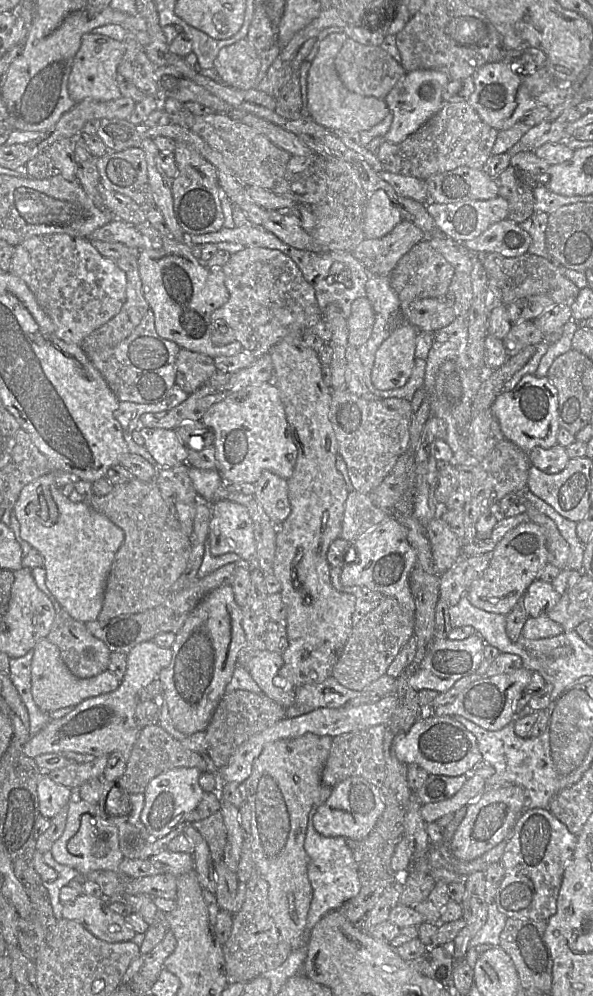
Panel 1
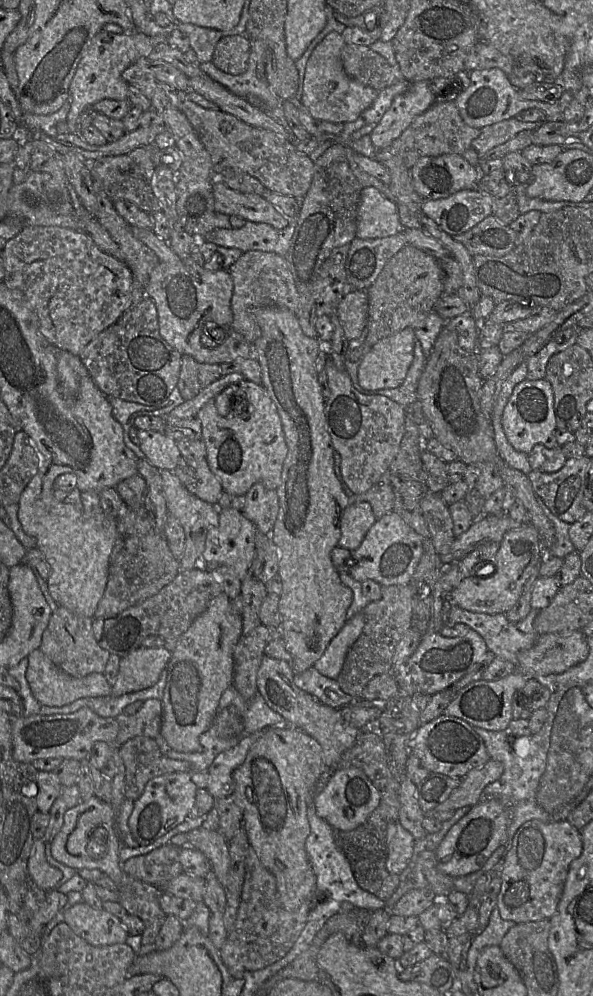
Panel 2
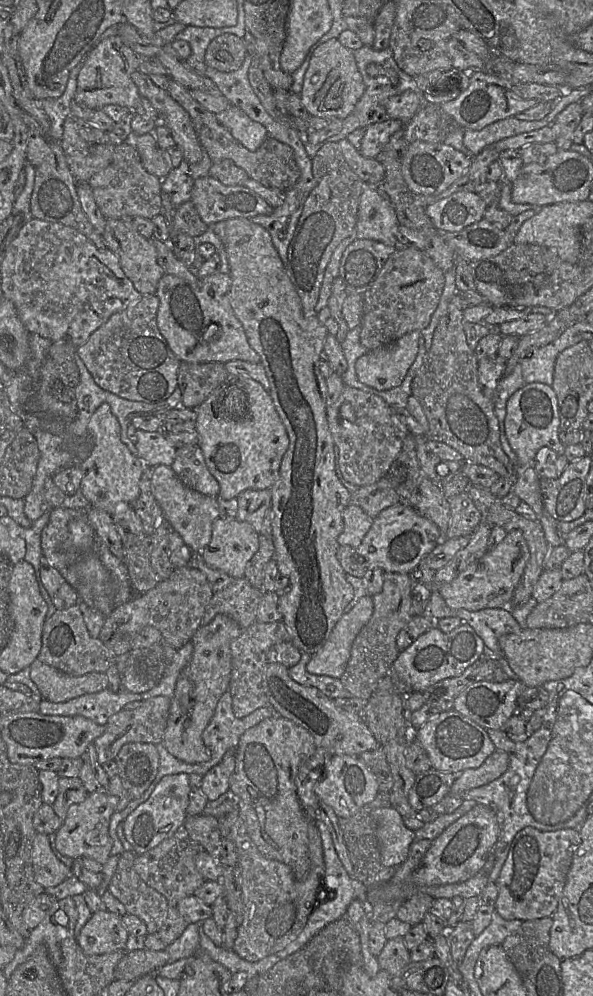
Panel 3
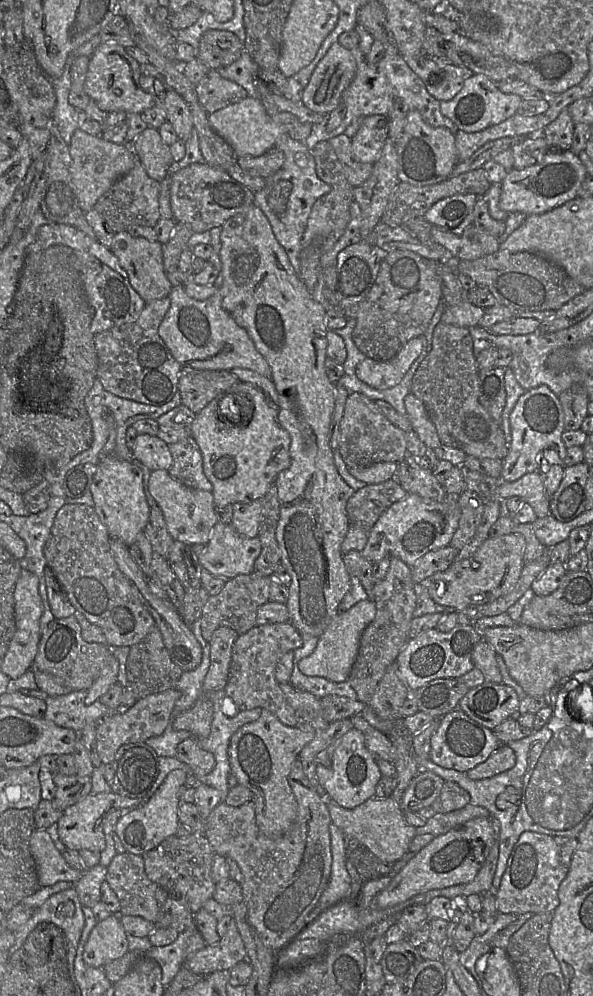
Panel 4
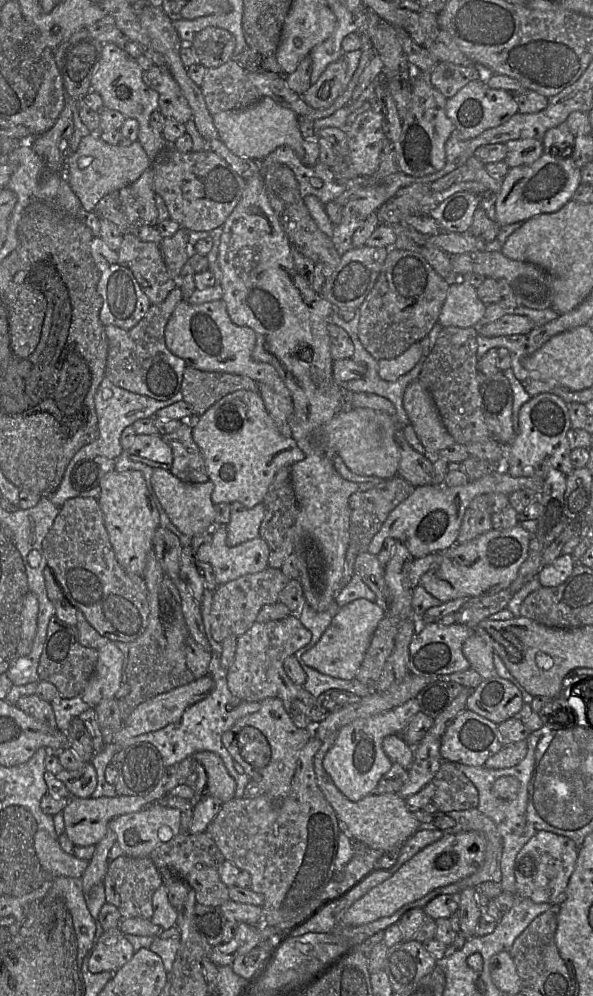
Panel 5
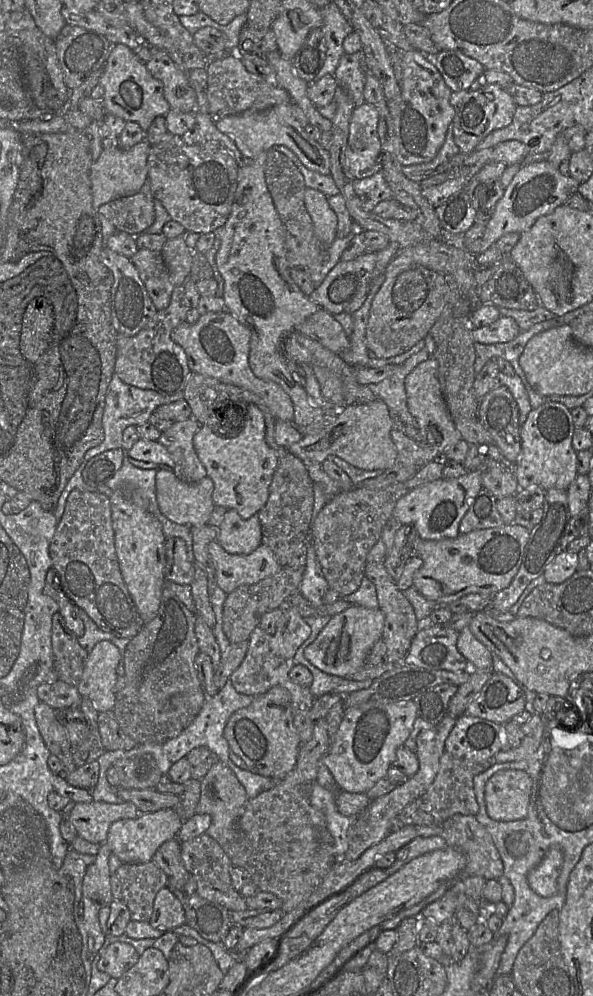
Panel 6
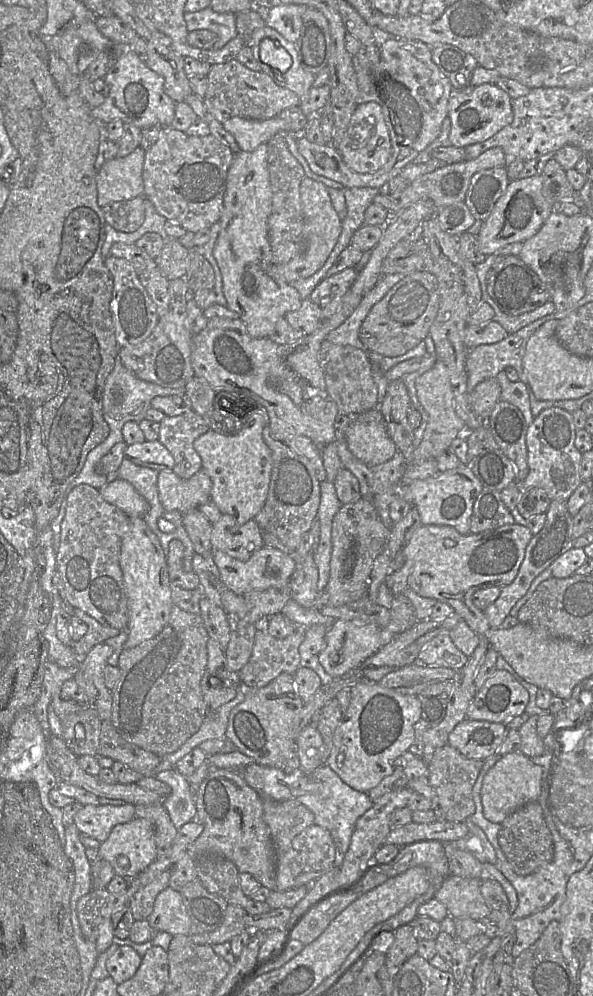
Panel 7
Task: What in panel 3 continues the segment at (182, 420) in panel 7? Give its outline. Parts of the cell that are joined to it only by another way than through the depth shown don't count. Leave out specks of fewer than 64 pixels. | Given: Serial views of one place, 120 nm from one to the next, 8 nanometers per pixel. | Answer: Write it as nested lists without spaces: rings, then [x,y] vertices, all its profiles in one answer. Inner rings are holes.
[[[198,445],[177,448],[170,467],[187,487],[207,496],[218,496],[220,486],[208,470]]]

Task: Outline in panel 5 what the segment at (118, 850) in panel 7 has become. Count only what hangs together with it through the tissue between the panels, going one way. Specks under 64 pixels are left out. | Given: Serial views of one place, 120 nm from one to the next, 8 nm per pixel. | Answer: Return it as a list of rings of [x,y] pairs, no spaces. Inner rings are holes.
[[[152,804],[141,811],[112,819],[109,822],[109,829],[116,835],[116,843],[123,850],[124,855],[134,858],[149,857],[154,849],[182,832],[181,813],[178,809]]]

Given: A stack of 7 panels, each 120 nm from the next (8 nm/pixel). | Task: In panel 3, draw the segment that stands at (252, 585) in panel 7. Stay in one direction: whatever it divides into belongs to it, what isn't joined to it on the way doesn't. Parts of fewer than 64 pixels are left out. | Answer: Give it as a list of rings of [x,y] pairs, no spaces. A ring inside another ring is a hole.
[[[218,517],[211,540],[201,551],[204,562],[233,579],[244,577],[247,562],[259,548],[259,534],[253,526],[236,518]]]

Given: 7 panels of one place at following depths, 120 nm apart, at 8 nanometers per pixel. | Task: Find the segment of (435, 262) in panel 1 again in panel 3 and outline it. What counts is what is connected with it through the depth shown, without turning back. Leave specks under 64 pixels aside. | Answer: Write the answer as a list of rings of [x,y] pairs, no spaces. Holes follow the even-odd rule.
[[[401,247],[394,252],[382,267],[372,286],[363,294],[364,308],[361,321],[360,342],[368,351],[391,344],[403,335],[426,328],[436,310],[445,285],[444,272],[423,250],[416,247]]]

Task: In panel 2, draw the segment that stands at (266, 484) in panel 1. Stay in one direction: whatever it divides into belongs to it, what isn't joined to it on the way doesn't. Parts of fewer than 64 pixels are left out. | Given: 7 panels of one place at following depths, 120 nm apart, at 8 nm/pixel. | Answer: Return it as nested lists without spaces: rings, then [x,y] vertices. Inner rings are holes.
[[[261,483],[253,484],[245,494],[243,515],[250,520],[257,531],[268,533],[272,530],[279,510],[275,489],[267,489]]]

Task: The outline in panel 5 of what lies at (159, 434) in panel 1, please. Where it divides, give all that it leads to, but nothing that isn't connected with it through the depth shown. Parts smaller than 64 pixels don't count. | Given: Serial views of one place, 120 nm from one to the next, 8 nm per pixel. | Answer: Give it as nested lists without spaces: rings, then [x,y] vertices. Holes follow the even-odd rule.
[[[136,434],[133,444],[126,452],[132,458],[144,457],[163,463],[162,469],[171,471],[173,452],[171,447],[162,440],[159,434]]]

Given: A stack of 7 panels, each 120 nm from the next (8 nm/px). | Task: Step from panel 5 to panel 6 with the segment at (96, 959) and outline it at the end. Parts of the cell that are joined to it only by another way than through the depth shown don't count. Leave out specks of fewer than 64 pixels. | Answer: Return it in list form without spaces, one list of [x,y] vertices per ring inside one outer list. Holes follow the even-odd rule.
[[[113,942],[99,959],[97,968],[110,977],[119,979],[137,963],[139,956],[132,945]]]

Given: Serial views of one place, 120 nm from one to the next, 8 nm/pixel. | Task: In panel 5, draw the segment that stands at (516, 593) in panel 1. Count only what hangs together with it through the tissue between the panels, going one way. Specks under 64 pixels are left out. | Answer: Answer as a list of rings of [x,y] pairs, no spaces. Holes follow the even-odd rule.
[[[520,525],[491,529],[478,537],[455,543],[438,554],[437,560],[421,576],[419,584],[442,603],[457,598],[492,595],[506,589],[517,577],[528,555],[531,535]]]

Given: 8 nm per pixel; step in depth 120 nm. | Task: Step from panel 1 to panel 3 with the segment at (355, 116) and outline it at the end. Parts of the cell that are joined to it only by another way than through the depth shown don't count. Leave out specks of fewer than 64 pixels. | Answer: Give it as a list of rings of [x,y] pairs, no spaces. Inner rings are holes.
[[[333,38],[314,51],[305,73],[300,97],[309,115],[344,120],[351,114],[364,91],[365,84],[353,52],[343,46],[338,38]]]

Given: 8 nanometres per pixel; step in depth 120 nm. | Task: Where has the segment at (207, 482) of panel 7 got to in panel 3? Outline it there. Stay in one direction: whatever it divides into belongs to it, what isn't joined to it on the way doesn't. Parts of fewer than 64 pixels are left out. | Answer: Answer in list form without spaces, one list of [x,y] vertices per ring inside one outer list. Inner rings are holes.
[[[157,465],[150,468],[150,483],[152,494],[169,528],[181,536],[192,552],[201,552],[210,542],[213,523],[220,516],[216,497],[201,494],[187,487],[170,466]]]

